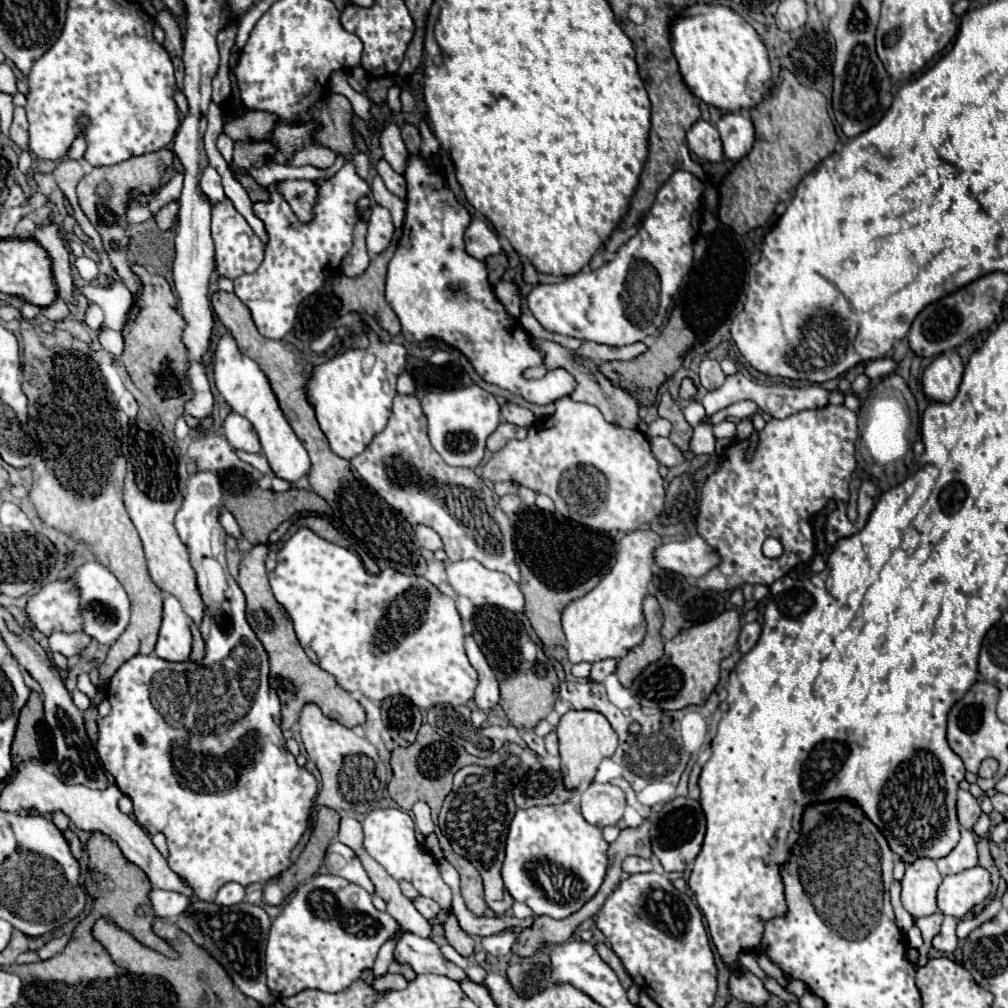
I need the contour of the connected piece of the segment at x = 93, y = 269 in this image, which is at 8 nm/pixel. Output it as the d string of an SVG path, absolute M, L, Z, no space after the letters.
M77 257L75 259L75 269L79 271L79 275L85 279L85 281L93 281L97 275L99 275L99 267L93 259L87 259L87 257Z

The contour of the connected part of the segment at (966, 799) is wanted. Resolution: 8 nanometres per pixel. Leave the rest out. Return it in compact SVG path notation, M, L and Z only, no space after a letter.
M959 789L957 815L959 815L959 823L961 823L965 829L971 829L971 827L977 823L979 815L981 815L981 807L979 807L979 801L977 801L969 791Z

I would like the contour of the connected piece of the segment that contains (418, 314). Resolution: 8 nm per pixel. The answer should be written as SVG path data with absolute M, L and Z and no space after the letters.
M411 155L407 163L407 215L403 223L403 237L399 241L399 247L389 261L387 269L387 285L385 285L385 297L395 315L401 321L401 333L409 343L417 343L429 337L443 339L447 345L459 349L475 367L475 371L493 385L499 385L503 389L509 389L513 393L519 393L523 399L547 405L555 403L561 397L567 397L575 389L575 381L567 371L549 371L541 379L525 379L523 371L529 367L537 367L543 361L543 353L535 351L529 343L529 335L521 327L519 321L511 319L505 311L505 307L495 299L495 293L487 281L487 267L483 261L471 259L463 251L463 233L467 225L471 223L471 215L465 207L461 207L447 187L447 181L443 175L437 173L439 161L427 161L421 155Z

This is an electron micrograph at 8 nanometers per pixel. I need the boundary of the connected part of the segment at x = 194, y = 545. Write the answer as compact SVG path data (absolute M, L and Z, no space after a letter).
M211 471L193 473L189 477L189 483L187 483L183 505L175 515L175 527L177 527L177 533L179 533L181 541L189 549L191 563L199 569L199 583L201 583L201 561L203 559L213 559L221 567L227 567L225 565L225 537L227 537L227 533L219 523L221 509L223 509L223 503L221 503L219 477L215 473L211 473Z

